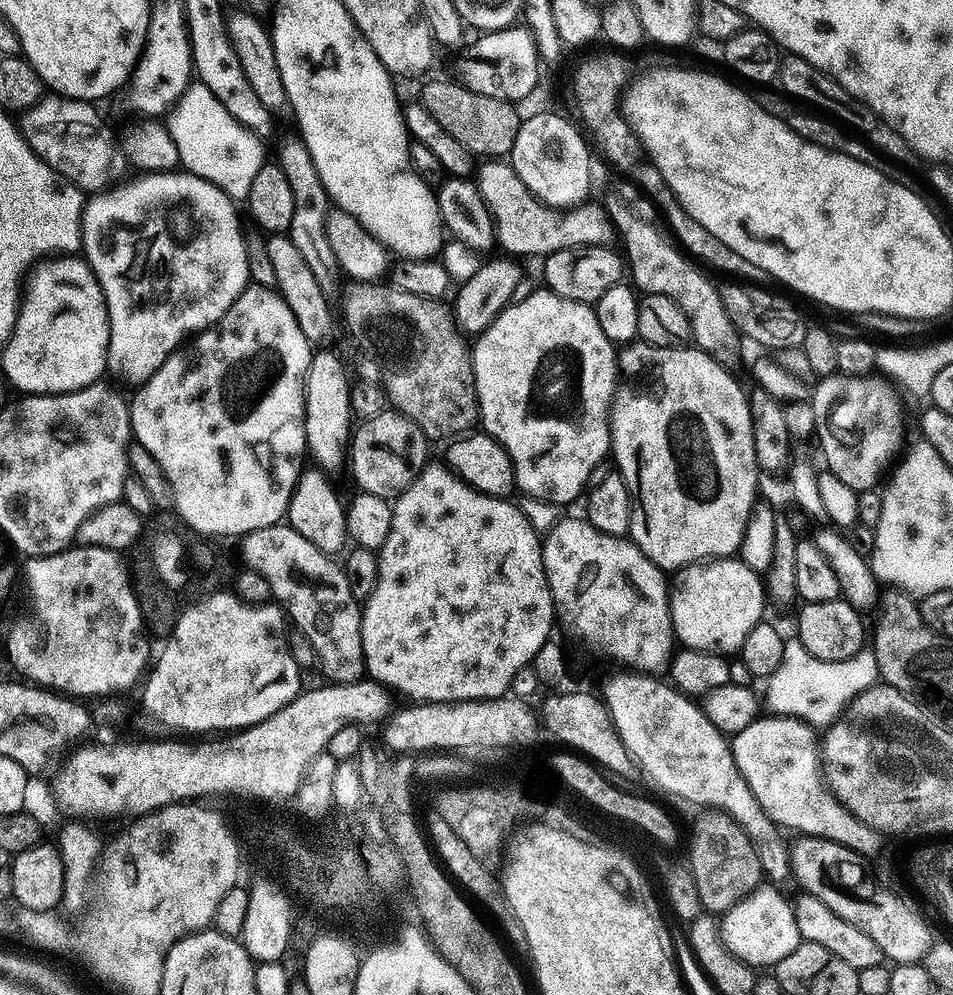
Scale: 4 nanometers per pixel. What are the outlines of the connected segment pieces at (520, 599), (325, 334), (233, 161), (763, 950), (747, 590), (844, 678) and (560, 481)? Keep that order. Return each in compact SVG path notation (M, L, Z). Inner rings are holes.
M429 462L410 482L405 492L395 497L396 504L390 509L392 521L390 534L378 550L378 582L362 608L360 617L361 648L364 651L366 672L371 679L395 690L414 696L418 702L459 702L462 700L499 700L512 684L512 679L531 665L540 655L542 646L549 643L552 619L558 609L552 603L552 591L548 575L544 572L544 549L541 537L511 499L487 496L474 490L461 476L457 476L447 463Z
M272 234L267 237L268 245L266 254L270 254L270 262L274 265L275 289L280 293L280 297L290 306L290 314L298 318L298 326L302 329L302 334L306 334L309 344L313 346L328 346L332 340L332 335L338 328L338 320L332 317L332 308L328 305L328 296L325 285L314 278L314 270L310 270L310 265L306 258L302 258L298 246L294 246L292 239L286 234Z
M199 82L189 83L187 90L176 99L174 107L167 113L166 127L180 155L179 163L188 168L193 176L200 176L218 186L233 201L247 201L254 174L266 162L265 141L242 126Z
M759 886L748 896L741 898L731 909L723 913L720 920L720 937L724 945L754 970L771 969L786 954L790 954L802 942L796 909L776 886Z
M717 558L698 564L689 564L687 568L675 573L676 581L670 584L668 608L672 611L672 631L677 641L681 640L684 648L693 648L695 652L709 654L739 653L742 642L746 642L746 634L761 623L766 607L765 581L750 566L746 566L738 558Z
M792 638L784 645L782 662L778 662L778 670L767 677L768 689L762 692L762 700L769 708L769 713L777 717L803 721L816 730L823 730L834 723L844 707L862 690L872 687L880 680L880 671L875 655L861 654L854 658L846 658L842 662L822 662L810 654L800 644L799 639Z
M547 290L532 292L529 296L523 296L521 295L515 302L503 308L496 315L494 322L488 329L475 337L476 344L474 340L471 345L472 369L476 379L476 397L480 403L479 423L487 435L494 437L508 451L508 456L512 459L512 465L514 466L516 487L521 493L541 501L567 506L571 500L579 498L580 491L582 491L582 496L590 478L590 470L594 470L594 466L605 463L610 452L612 442L610 413L612 410L612 397L616 394L616 385L618 383L618 352L613 341L608 340L606 334L602 334L602 326L598 326L596 309L593 305L567 300Z

